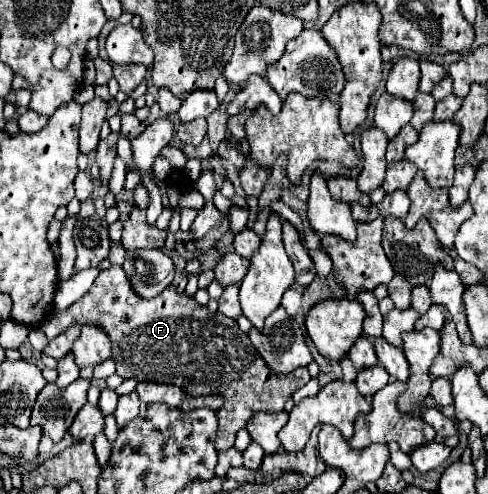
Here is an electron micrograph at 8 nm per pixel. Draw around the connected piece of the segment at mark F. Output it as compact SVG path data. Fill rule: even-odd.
M111 265L97 275L93 287L77 303L61 313L51 313L41 329L47 339L55 339L71 323L95 323L111 337L117 375L123 379L135 377L137 381L173 383L185 389L189 395L221 395L225 399L225 407L217 411L217 449L229 449L233 447L235 433L247 425L255 411L281 411L285 401L299 387L303 387L311 375L307 367L291 371L289 375L269 371L247 333L239 329L235 319L229 319L217 311L213 315L205 315L207 321L201 319L197 323L195 313L201 311L203 305L199 305L187 293L179 293L175 285L169 285L153 299L133 295L133 287L129 287L123 267ZM195 325L199 327L197 331Z

